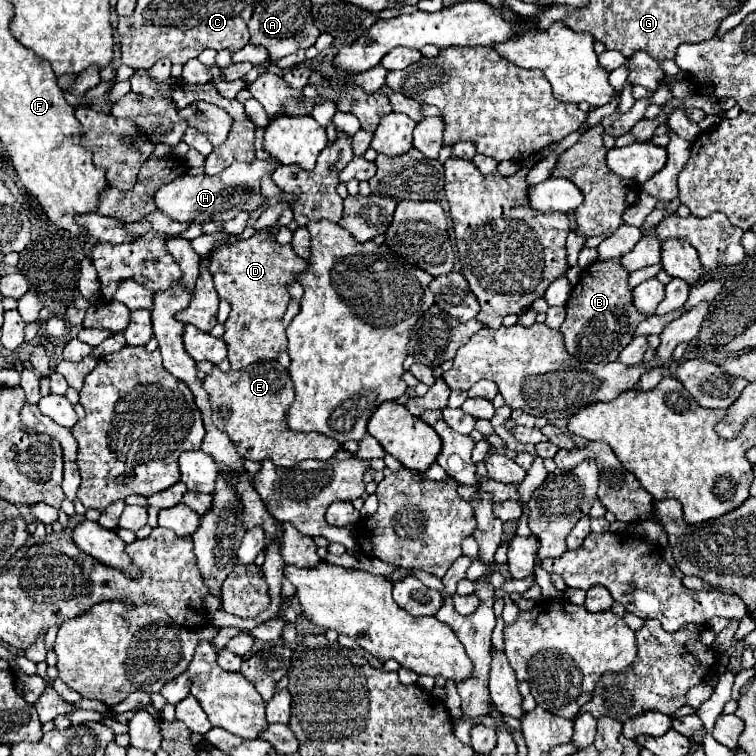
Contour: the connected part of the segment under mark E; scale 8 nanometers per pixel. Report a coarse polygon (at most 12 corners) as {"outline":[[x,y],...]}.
{"outline":[[260,360],[204,378],[244,460],[290,468],[340,444],[286,426],[288,370]]}

